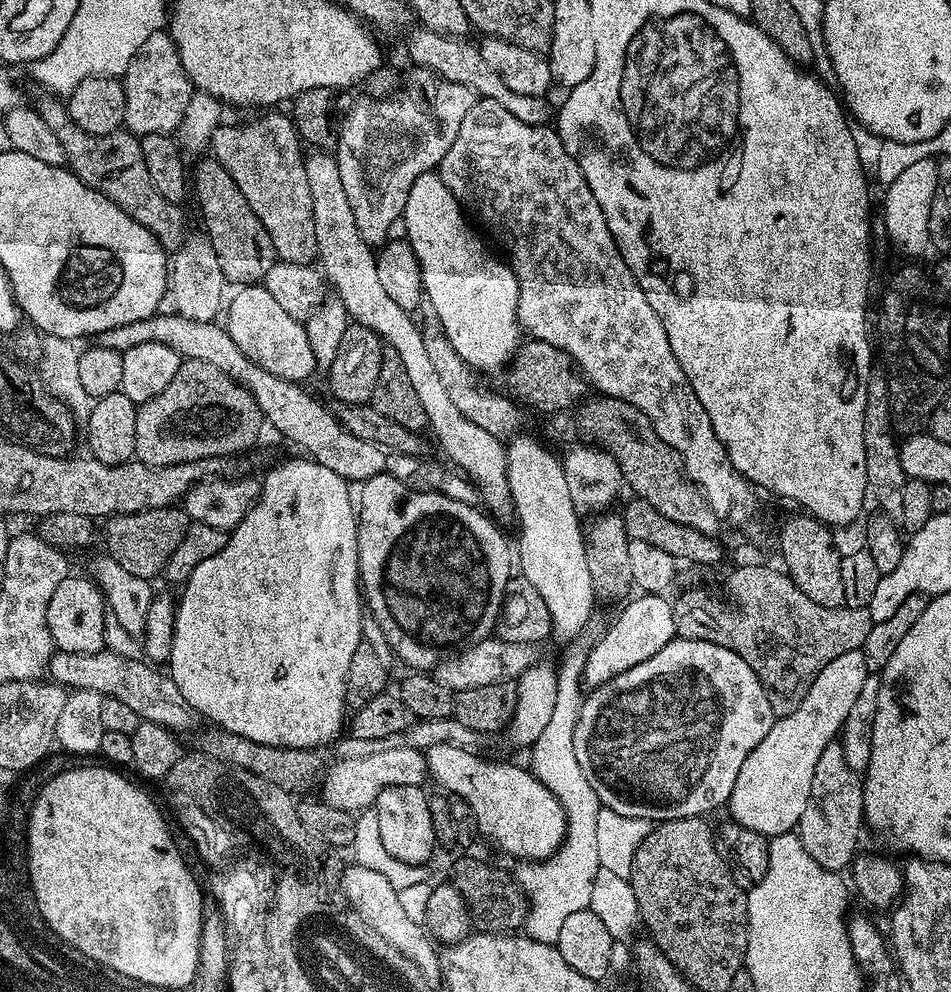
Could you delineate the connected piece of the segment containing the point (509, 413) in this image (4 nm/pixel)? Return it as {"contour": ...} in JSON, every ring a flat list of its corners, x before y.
{"contour":[[425,327,423,334,430,363,434,366,434,371,438,373,438,378,444,388,449,392,451,400,458,405,458,410,462,410,462,414,466,414,466,418,470,418,470,422,474,422,474,426,486,430,486,434,494,434,501,438,515,437,521,431,520,412,516,409,517,401,507,395,504,397,499,396,496,392,487,392,472,377,475,376,473,369,469,368,464,359,452,349,450,342,444,337,443,331,439,327]]}

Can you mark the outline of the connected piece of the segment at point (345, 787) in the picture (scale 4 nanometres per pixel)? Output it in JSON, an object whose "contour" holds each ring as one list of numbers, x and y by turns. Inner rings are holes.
{"contour":[[394,746,378,750,378,754,337,759,335,763,329,768,327,765,318,784,319,795,330,806,338,806,338,810,353,814,371,809,378,794,390,786,421,786,429,779,427,755,408,746]]}

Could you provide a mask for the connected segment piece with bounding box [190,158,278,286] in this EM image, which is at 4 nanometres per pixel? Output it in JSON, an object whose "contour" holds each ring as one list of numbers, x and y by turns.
{"contour":[[215,158,207,159,198,161,196,169,190,172,190,188,204,219,203,235,207,236,210,246,214,246,214,258,218,258,218,266,222,266,222,274,229,285,259,284,270,266,277,263,274,242,270,242,266,226,258,222,258,214,250,210,250,202,246,202,242,190,238,190,238,182,230,178,226,166]]}

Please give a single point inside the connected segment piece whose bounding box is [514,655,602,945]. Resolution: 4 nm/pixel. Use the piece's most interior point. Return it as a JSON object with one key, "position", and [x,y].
{"position":[556,887]}

